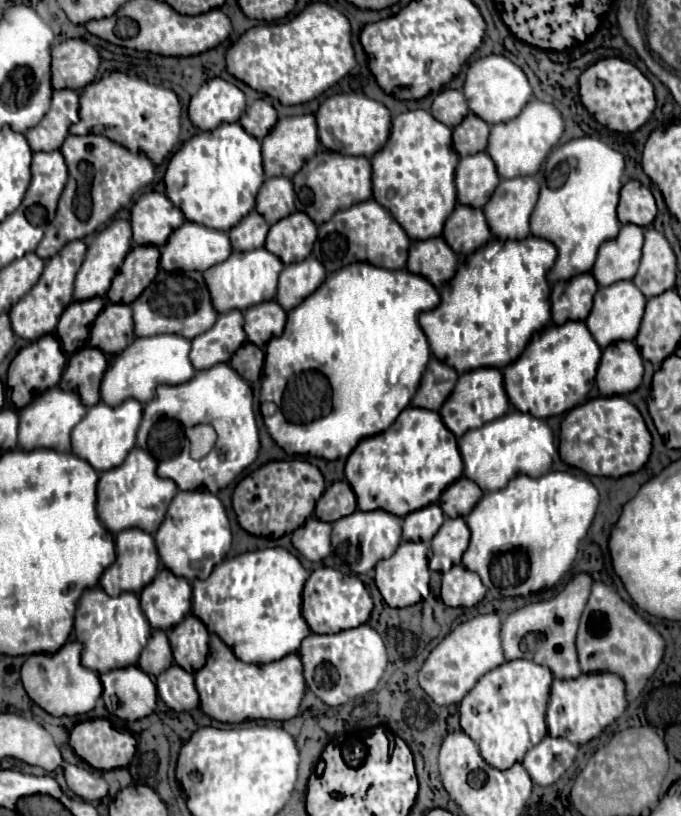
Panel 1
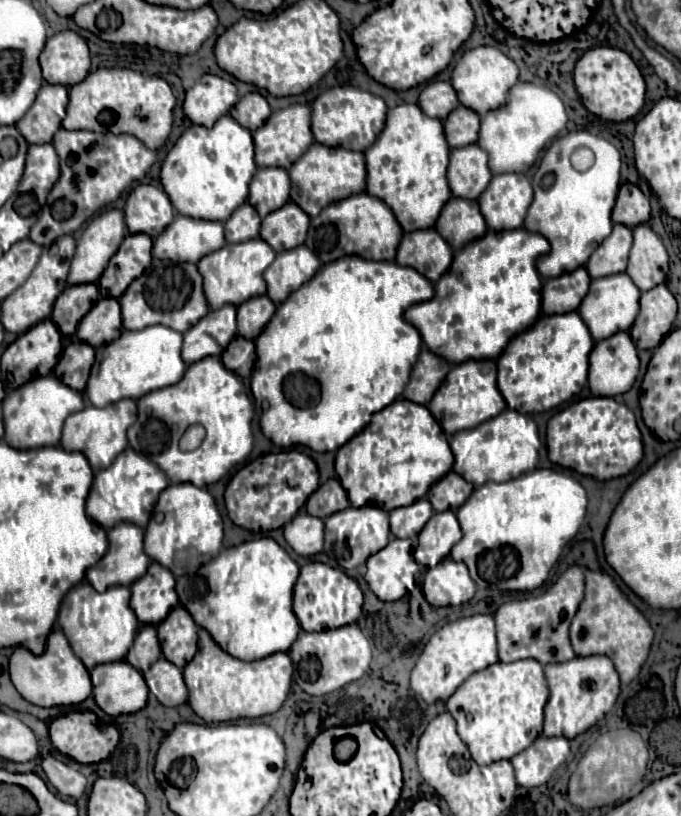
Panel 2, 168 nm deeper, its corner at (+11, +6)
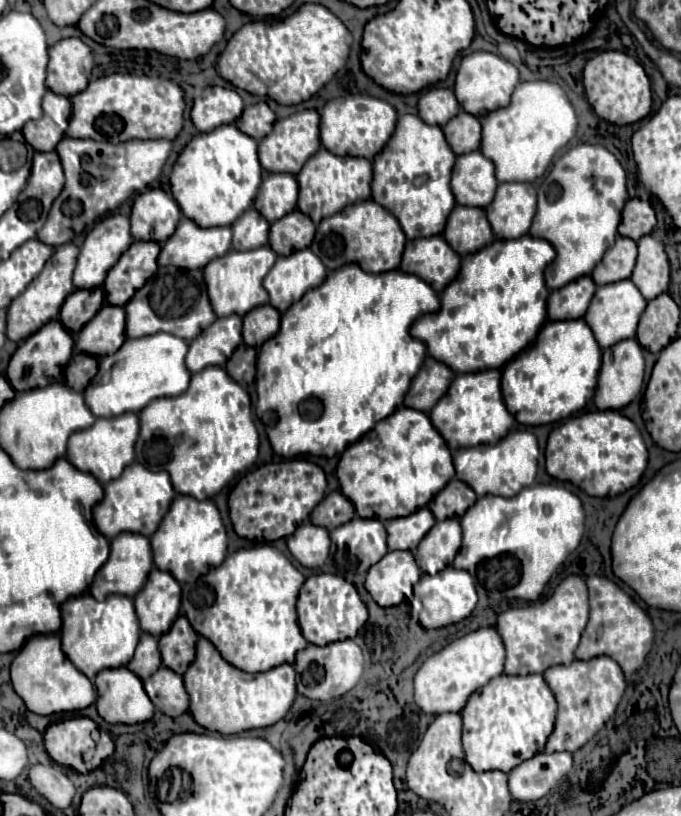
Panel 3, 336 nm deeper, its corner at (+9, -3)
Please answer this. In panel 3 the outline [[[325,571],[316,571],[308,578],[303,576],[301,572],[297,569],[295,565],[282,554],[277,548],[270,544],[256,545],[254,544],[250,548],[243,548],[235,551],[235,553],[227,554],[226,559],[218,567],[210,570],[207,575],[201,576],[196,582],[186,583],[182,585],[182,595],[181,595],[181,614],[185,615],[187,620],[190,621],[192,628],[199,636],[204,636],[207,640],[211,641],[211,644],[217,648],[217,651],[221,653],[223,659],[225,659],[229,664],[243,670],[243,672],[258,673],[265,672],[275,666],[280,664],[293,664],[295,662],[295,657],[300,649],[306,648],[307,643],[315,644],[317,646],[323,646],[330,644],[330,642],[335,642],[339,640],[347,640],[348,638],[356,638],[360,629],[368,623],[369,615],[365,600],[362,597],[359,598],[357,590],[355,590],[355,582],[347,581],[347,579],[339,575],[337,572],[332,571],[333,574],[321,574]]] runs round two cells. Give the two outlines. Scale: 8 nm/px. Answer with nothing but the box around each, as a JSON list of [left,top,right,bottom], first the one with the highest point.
[[181,544,307,672],[296,571,369,646]]

